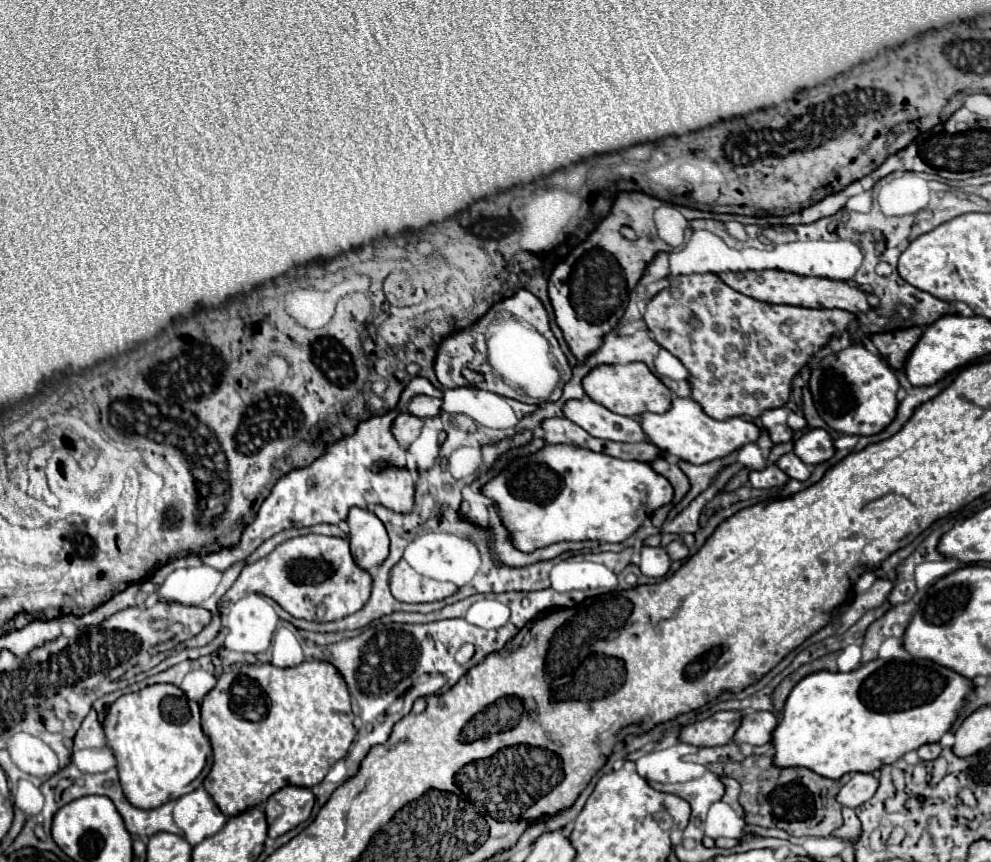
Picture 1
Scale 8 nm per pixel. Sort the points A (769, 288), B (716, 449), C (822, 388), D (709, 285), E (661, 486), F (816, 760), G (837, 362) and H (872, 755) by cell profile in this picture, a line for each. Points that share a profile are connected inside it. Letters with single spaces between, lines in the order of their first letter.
A
B
C G
D
E
F H

